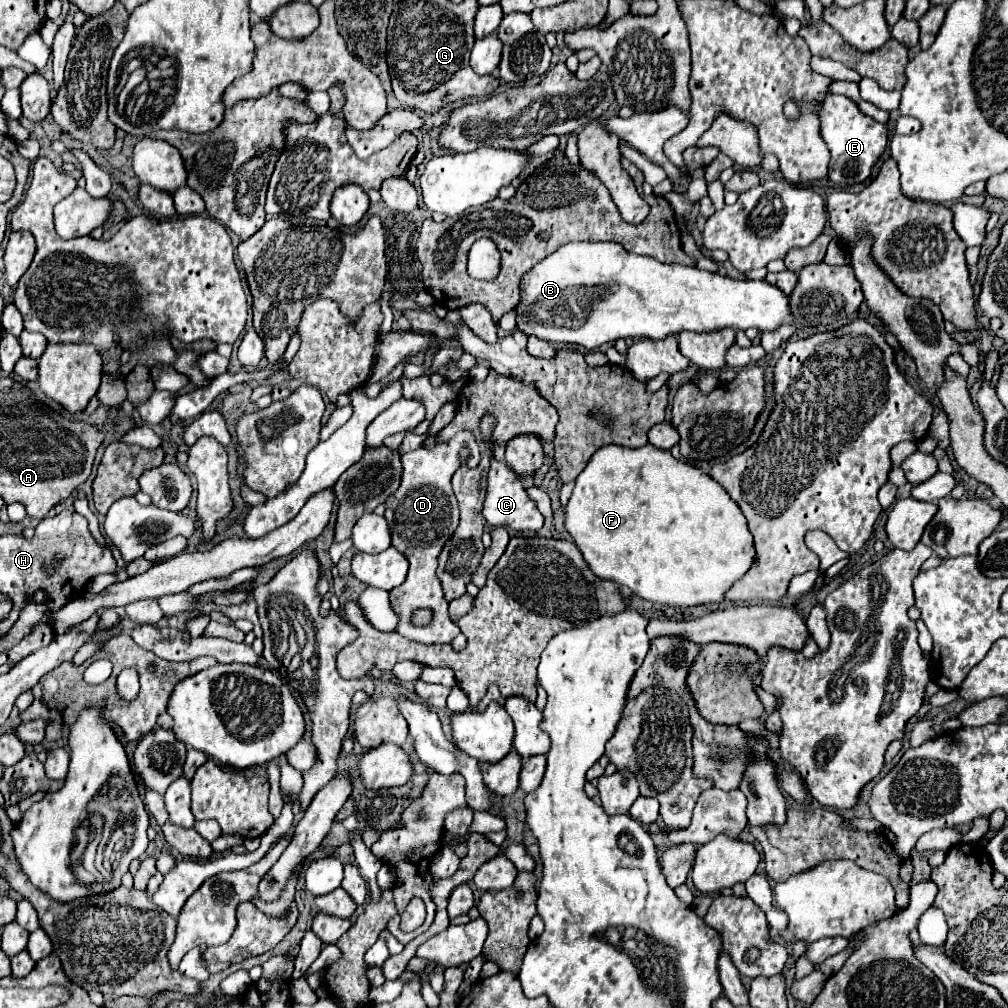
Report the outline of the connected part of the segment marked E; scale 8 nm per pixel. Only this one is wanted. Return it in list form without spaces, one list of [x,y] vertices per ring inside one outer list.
[[[828,92],[824,100],[818,104],[818,120],[820,120],[820,136],[828,144],[832,154],[828,178],[840,186],[864,182],[872,174],[874,164],[878,162],[880,154],[886,148],[888,142],[886,126],[862,114],[856,102],[852,102],[848,96],[832,92]]]

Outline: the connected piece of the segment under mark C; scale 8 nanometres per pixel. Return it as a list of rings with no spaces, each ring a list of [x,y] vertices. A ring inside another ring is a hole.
[[[494,456],[490,458],[490,470],[486,474],[486,498],[484,498],[482,516],[490,528],[504,526],[514,532],[524,532],[524,530],[536,532],[544,526],[544,516],[538,512],[536,504],[528,498],[520,478],[504,462],[498,462]]]

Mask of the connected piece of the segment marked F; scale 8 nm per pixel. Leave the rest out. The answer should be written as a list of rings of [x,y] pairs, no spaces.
[[[646,444],[642,448],[624,448],[624,446],[602,446],[594,452],[584,472],[576,478],[576,486],[572,492],[570,502],[566,504],[566,530],[572,534],[576,546],[580,548],[584,560],[588,562],[590,570],[604,580],[612,580],[616,584],[628,586],[636,596],[666,604],[666,606],[700,606],[700,604],[714,604],[714,602],[726,602],[726,592],[732,588],[736,580],[740,580],[750,566],[754,564],[756,550],[754,550],[754,538],[748,530],[748,524],[744,520],[744,514],[740,512],[740,506],[728,496],[728,492],[712,480],[708,474],[704,474],[698,466],[692,466],[688,462],[676,460],[668,450],[652,448],[652,444]]]

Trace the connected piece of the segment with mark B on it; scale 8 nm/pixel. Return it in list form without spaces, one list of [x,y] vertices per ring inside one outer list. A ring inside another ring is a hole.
[[[568,242],[564,246],[560,246],[554,254],[546,256],[542,262],[538,262],[532,270],[528,270],[520,282],[522,288],[522,300],[516,306],[518,312],[518,328],[528,334],[528,336],[538,336],[542,340],[552,340],[552,342],[570,342],[570,344],[580,344],[586,350],[596,350],[608,342],[614,342],[618,338],[652,338],[652,340],[662,340],[670,334],[680,334],[684,330],[690,332],[714,332],[714,330],[722,330],[722,328],[736,328],[736,330],[748,330],[748,328],[756,328],[758,332],[772,332],[776,328],[780,328],[784,324],[784,320],[792,314],[790,312],[790,298],[784,296],[784,292],[778,286],[768,284],[766,280],[736,280],[730,276],[722,276],[718,272],[708,272],[708,270],[700,270],[700,268],[692,268],[692,266],[682,266],[682,264],[662,264],[650,256],[640,256],[640,254],[632,254],[628,250],[624,250],[620,244],[616,242]]]

